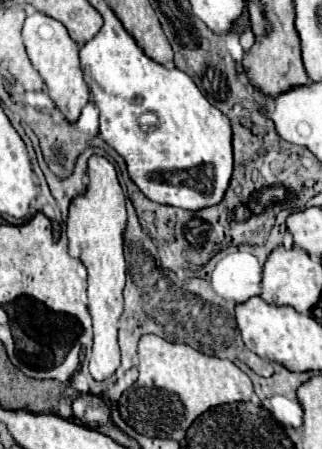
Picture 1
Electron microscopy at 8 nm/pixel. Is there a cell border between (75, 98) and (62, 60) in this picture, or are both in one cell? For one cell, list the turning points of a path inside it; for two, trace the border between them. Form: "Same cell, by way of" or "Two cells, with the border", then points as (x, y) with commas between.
Same cell, by way of (77, 95)

